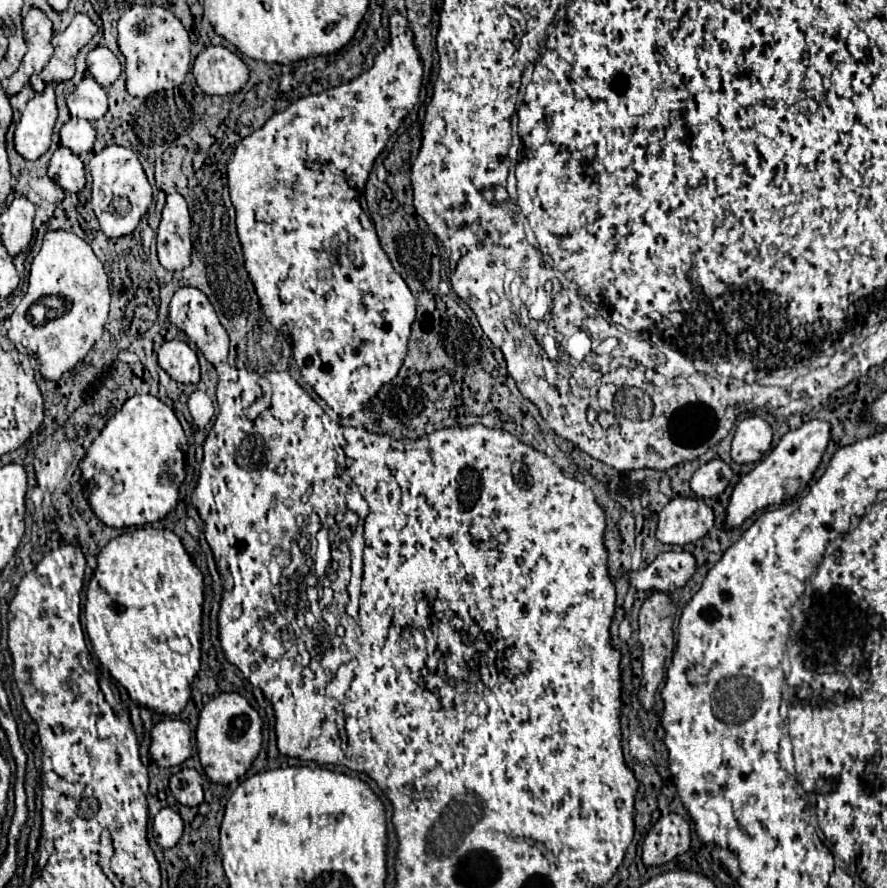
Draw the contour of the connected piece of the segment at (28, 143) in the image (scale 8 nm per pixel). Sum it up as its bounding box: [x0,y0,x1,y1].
[14,84,58,160]

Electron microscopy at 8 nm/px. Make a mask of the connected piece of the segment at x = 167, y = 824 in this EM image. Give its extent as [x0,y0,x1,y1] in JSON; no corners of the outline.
[154,808,184,848]

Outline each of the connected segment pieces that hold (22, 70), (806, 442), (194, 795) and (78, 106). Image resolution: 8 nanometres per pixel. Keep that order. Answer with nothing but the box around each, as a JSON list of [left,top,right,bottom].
[[6,8,52,94],[724,420,830,530],[170,768,204,806],[66,74,108,122]]

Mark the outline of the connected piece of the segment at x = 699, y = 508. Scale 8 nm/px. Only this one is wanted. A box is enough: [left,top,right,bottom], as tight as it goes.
[656,498,714,546]

